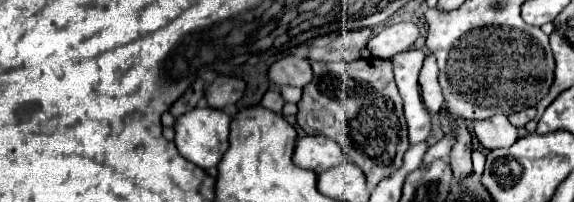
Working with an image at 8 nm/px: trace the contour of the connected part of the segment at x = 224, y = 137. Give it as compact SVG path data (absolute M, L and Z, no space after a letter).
M196 107L196 109L184 113L182 117L176 119L176 125L174 125L174 131L176 131L174 143L178 147L178 153L202 169L216 167L220 163L222 155L230 147L230 139L228 139L230 137L230 123L232 123L232 119L224 111L218 111L212 107L206 107L206 109Z

